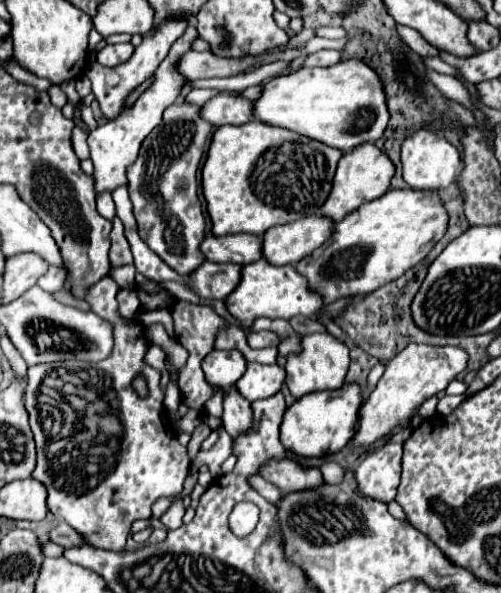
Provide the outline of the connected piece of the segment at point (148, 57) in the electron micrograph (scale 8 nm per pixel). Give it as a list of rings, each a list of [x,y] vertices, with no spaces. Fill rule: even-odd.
[[[174,19],[174,23],[166,23],[166,27],[162,27],[162,31],[158,31],[158,35],[144,35],[144,41],[140,47],[136,47],[134,55],[118,67],[102,67],[96,61],[88,65],[86,75],[92,81],[92,93],[98,99],[100,109],[106,119],[118,117],[122,107],[126,105],[126,99],[130,97],[130,93],[134,93],[146,79],[150,79],[154,75],[154,71],[158,69],[158,63],[162,63],[162,59],[168,55],[168,49],[174,43],[174,39],[178,39],[178,35],[182,35],[182,31],[186,29],[186,23],[188,23],[186,19]]]

